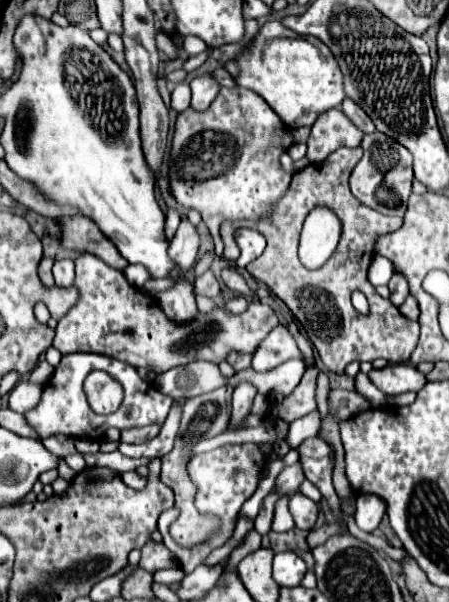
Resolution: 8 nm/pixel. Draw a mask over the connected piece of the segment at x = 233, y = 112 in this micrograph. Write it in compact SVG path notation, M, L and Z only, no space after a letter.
M221 87L221 93L207 111L199 113L187 109L175 117L169 153L169 193L179 205L197 209L201 213L213 235L217 255L223 255L219 225L225 219L261 219L269 213L271 205L287 191L291 175L281 169L279 159L293 143L293 129L285 127L279 115L275 115L275 111L263 101L263 97L243 87Z

